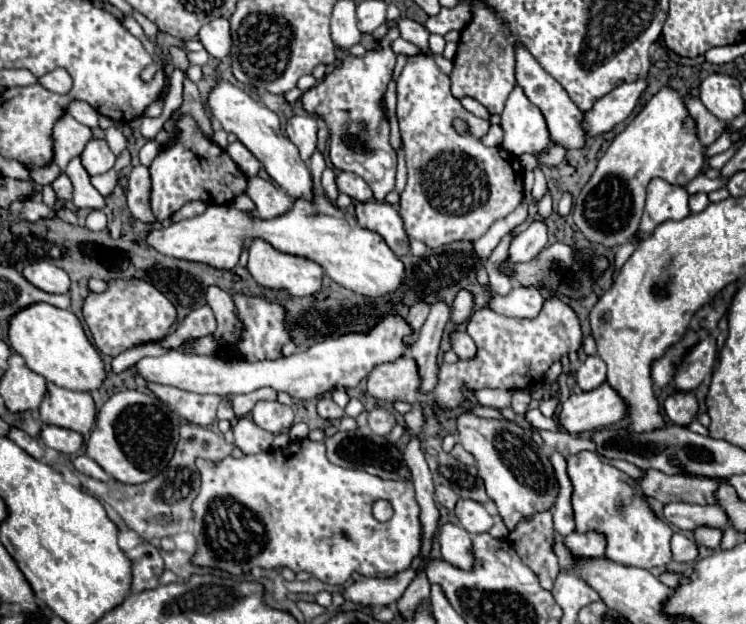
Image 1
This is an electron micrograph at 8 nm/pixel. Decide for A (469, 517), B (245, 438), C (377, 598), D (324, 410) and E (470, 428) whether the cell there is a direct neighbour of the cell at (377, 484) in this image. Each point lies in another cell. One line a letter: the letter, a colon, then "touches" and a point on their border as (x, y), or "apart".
A: apart
B: touches (257, 453)
C: touches (386, 577)
D: apart
E: apart

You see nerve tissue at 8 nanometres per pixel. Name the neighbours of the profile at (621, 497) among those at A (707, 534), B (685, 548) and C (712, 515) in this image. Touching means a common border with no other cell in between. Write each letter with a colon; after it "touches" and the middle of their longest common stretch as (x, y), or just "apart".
A: apart
B: touches (670, 547)
C: touches (668, 524)

